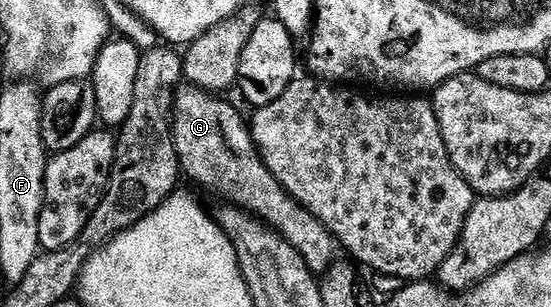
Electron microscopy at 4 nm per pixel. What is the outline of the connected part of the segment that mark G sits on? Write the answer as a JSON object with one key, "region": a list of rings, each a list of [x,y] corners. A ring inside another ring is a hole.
{"region":[[[183,83],[173,93],[173,135],[178,159],[185,165],[184,172],[198,184],[231,196],[235,205],[261,218],[269,224],[283,240],[306,259],[306,265],[315,274],[327,271],[331,263],[330,251],[336,241],[327,228],[311,214],[303,204],[288,195],[282,183],[262,163],[254,147],[247,121],[230,104],[221,104],[221,99],[202,92],[192,84]]]}

